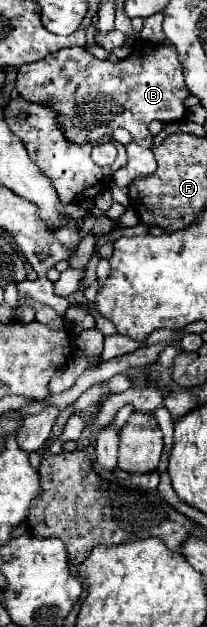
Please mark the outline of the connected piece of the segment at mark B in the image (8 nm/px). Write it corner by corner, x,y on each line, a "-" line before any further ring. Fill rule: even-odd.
146,44
142,52
134,50
118,64
98,60
86,48
62,48
38,62
24,64
18,70
16,90
30,102
52,104
60,112
62,130
74,142
96,142
114,128
126,128
146,148
148,124
152,120
180,122
186,116
184,100
190,96
178,52
166,44

